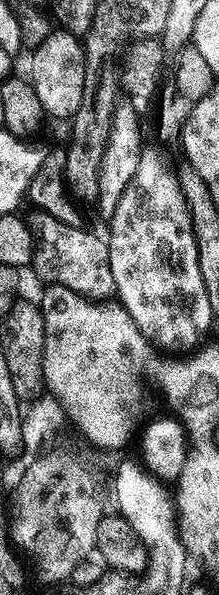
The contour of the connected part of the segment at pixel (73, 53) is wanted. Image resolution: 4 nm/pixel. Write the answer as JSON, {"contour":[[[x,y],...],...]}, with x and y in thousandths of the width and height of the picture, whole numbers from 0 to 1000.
{"contour":[[[251,50],[178,79],[146,82],[142,94],[151,116],[123,128],[178,165],[192,190],[311,203],[379,178],[379,165],[397,160],[384,72],[320,54]]]}

